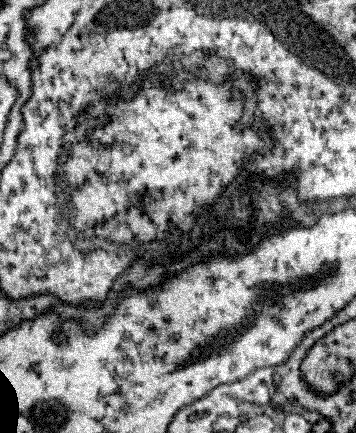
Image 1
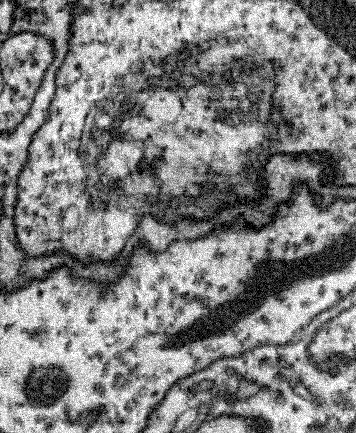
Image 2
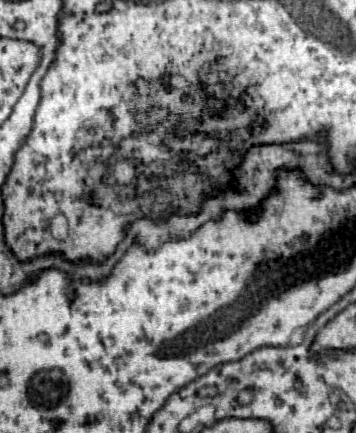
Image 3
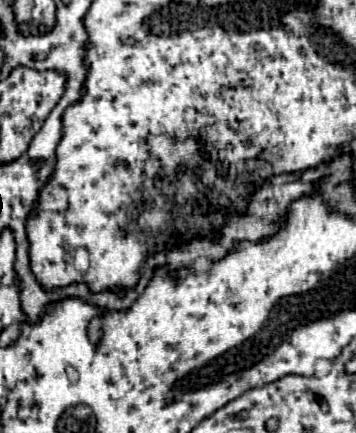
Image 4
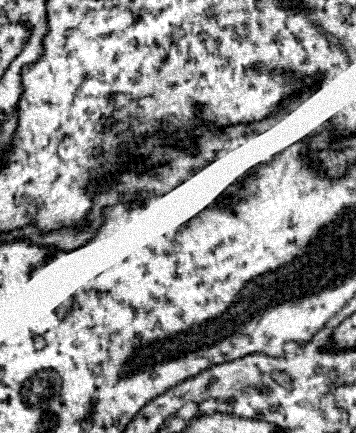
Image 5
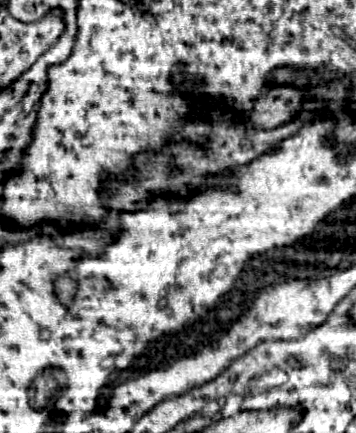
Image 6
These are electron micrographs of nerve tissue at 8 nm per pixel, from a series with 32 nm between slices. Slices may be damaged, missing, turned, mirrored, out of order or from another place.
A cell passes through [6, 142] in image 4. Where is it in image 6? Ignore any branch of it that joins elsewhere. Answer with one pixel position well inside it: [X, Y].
[10, 50]

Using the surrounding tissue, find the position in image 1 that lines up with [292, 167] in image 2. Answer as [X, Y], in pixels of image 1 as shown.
[270, 181]

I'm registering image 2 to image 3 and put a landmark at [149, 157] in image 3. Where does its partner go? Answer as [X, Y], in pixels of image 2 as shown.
[157, 145]

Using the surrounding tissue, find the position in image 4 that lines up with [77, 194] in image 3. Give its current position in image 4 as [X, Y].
[101, 228]

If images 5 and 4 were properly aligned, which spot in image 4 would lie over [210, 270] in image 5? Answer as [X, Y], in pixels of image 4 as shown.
[243, 292]

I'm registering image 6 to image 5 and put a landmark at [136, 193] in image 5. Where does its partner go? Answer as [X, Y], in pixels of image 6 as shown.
[160, 205]

